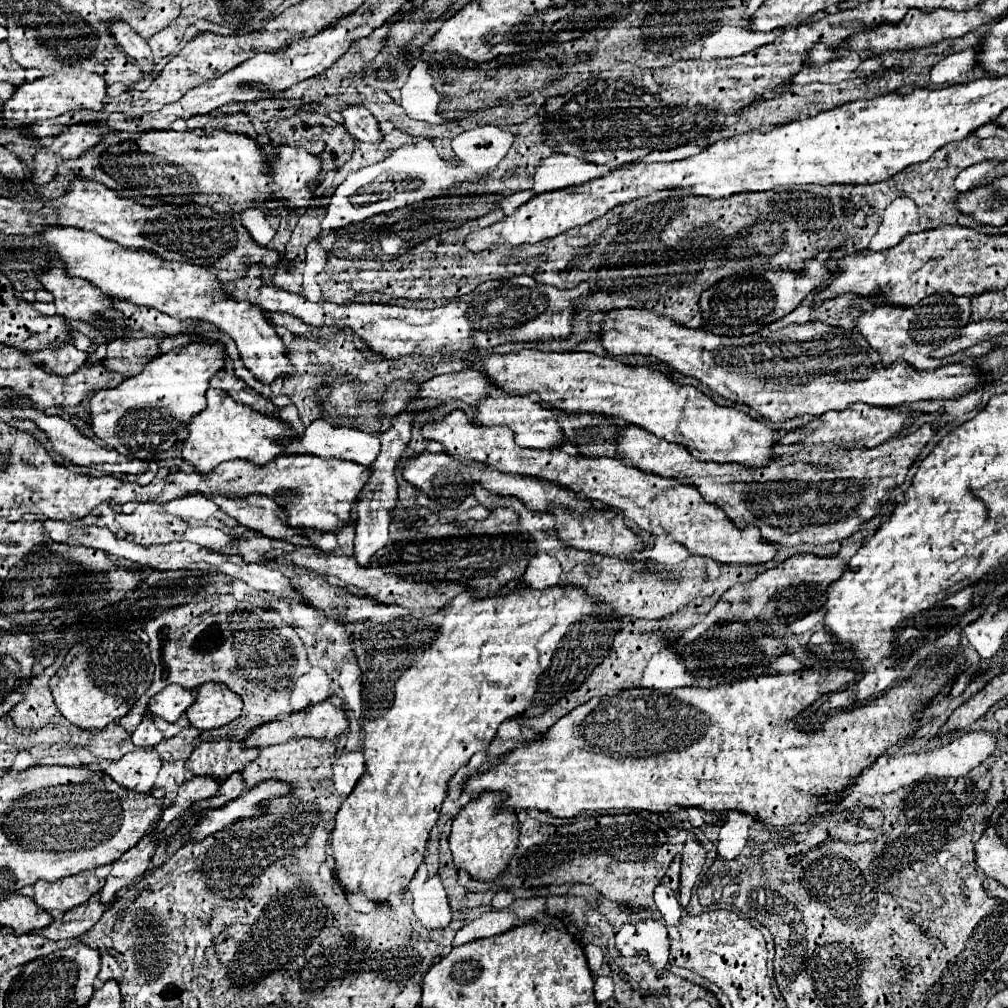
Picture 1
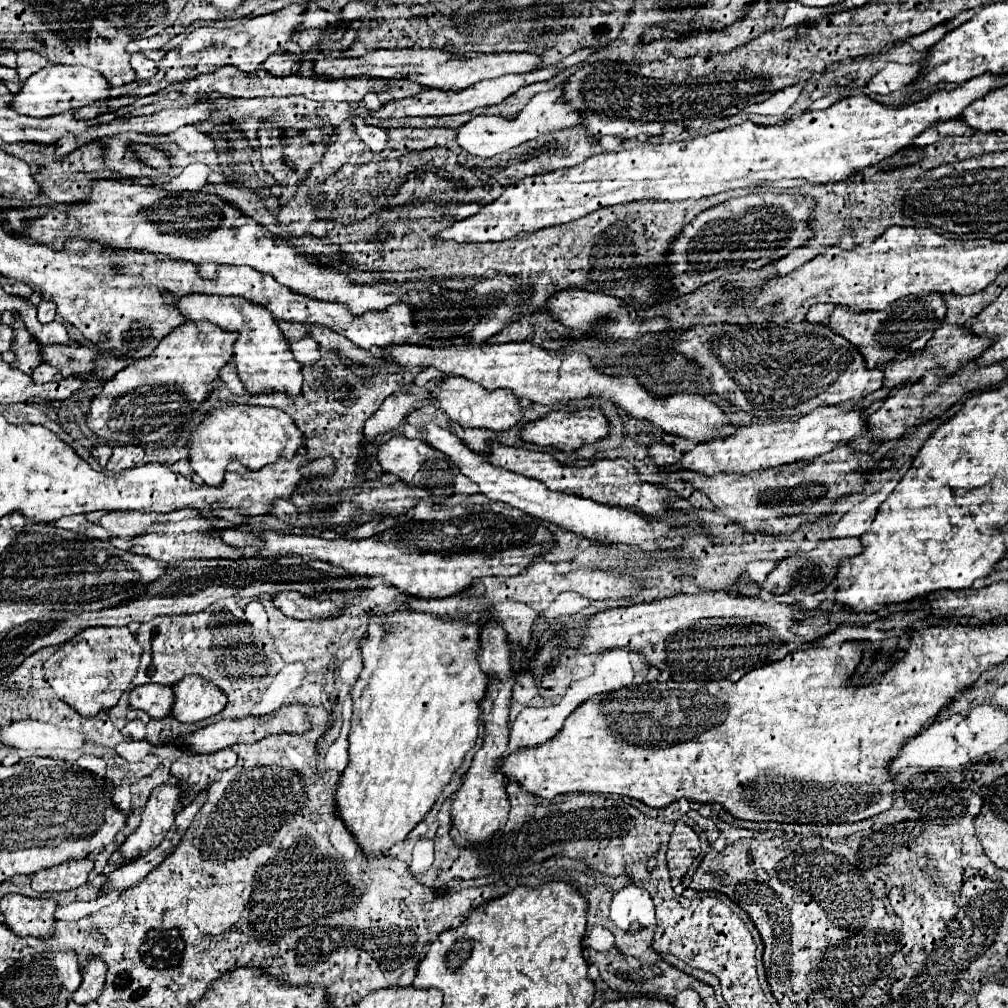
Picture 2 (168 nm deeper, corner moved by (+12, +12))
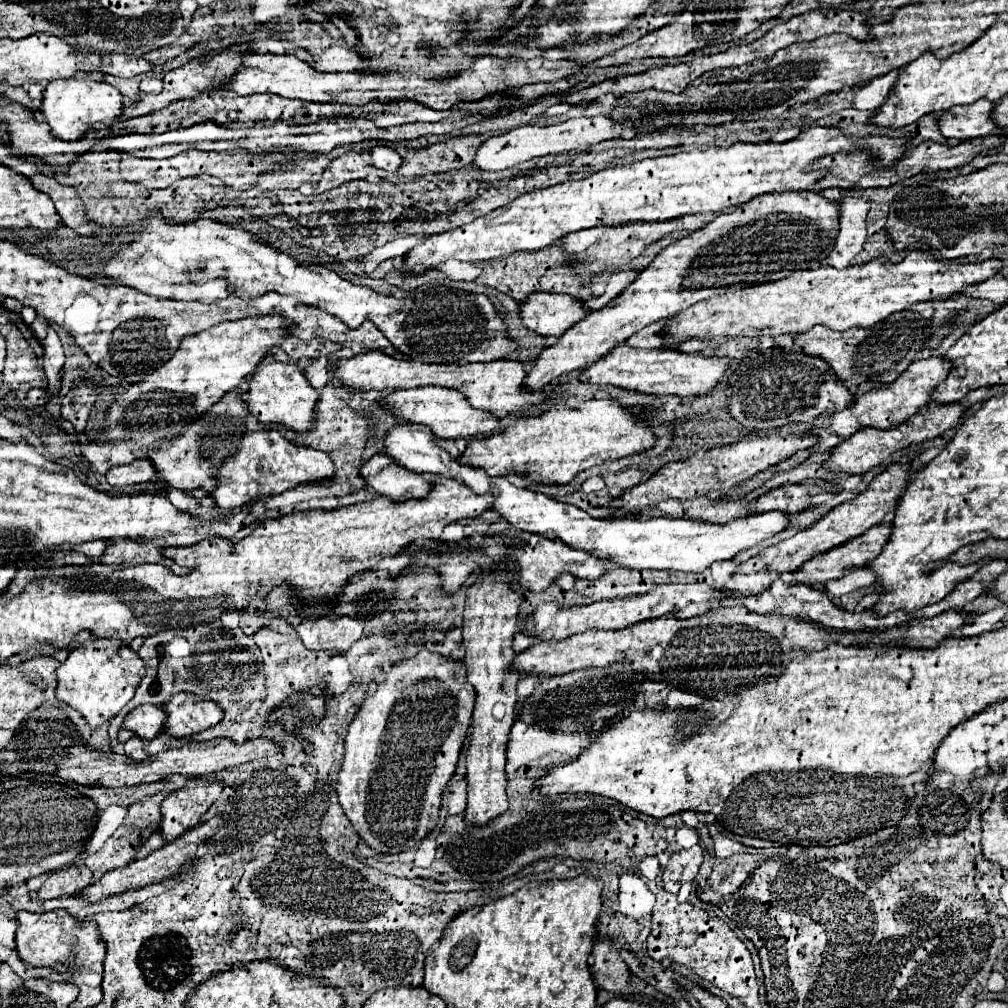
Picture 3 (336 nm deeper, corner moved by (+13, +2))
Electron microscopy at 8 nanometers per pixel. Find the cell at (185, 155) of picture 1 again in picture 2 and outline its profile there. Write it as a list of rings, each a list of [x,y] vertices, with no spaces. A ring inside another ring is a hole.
[[[130,144],[130,150],[138,156],[138,160],[140,160],[142,164],[146,164],[146,166],[158,170],[158,172],[168,174],[168,172],[172,170],[170,158],[168,158],[162,150],[154,148],[154,146],[150,146],[150,144]]]

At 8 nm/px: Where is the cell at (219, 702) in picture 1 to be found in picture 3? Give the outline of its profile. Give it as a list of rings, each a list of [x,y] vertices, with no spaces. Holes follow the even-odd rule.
[[[189,692],[175,694],[167,702],[165,712],[167,712],[167,720],[163,728],[169,736],[175,738],[193,736],[223,720],[223,710],[215,702],[207,702]]]

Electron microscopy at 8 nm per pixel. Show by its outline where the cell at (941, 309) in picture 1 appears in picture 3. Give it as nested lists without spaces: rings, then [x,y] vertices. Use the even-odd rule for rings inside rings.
[[[903,310],[877,322],[871,330],[853,326],[843,332],[833,332],[825,326],[815,326],[805,334],[791,334],[791,338],[803,350],[803,354],[825,358],[833,374],[837,374],[837,378],[853,390],[861,382],[893,382],[893,378],[897,378],[897,374],[901,374],[917,358],[933,332],[931,320],[917,312]]]

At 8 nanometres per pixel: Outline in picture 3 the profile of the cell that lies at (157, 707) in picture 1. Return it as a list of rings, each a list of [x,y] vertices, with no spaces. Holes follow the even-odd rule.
[[[143,704],[125,716],[123,728],[131,730],[141,740],[153,740],[163,730],[165,718],[167,718],[167,714],[161,708],[151,706],[151,704]]]

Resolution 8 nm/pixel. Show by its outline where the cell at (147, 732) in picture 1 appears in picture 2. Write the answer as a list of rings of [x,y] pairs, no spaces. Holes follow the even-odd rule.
[[[130,720],[126,722],[126,726],[122,728],[122,734],[130,740],[144,740],[146,738],[146,724],[142,720]]]

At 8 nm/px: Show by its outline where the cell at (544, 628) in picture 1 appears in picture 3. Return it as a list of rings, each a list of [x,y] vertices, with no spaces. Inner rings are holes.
[[[421,648],[411,660],[391,666],[385,676],[387,680],[377,684],[373,694],[367,694],[359,714],[349,724],[341,766],[343,770],[339,772],[337,782],[339,804],[343,806],[355,832],[377,852],[389,852],[391,848],[381,836],[375,834],[393,834],[393,846],[399,836],[411,836],[413,848],[435,828],[439,820],[441,794],[455,772],[475,700],[475,690],[467,682],[465,664],[439,658],[439,654],[429,652],[427,648]]]

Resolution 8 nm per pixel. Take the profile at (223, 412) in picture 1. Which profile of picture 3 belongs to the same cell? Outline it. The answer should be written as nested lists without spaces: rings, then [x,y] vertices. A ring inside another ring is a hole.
[[[257,430],[247,432],[241,440],[239,454],[223,462],[217,476],[219,484],[211,496],[215,498],[219,508],[235,510],[253,500],[277,496],[299,484],[319,484],[331,480],[333,474],[335,466],[325,452],[313,448],[297,448],[289,440],[285,440],[277,430]]]

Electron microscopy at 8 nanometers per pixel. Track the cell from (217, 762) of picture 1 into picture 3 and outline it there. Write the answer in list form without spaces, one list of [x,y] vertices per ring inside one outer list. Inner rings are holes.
[[[201,778],[187,780],[183,790],[169,794],[161,804],[161,826],[159,832],[165,842],[173,842],[187,830],[201,822],[201,816],[219,798],[221,782],[205,782]]]

